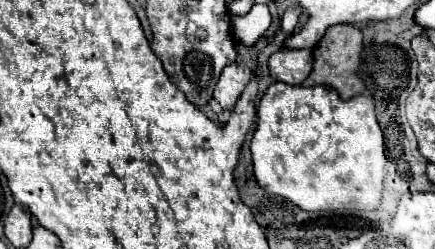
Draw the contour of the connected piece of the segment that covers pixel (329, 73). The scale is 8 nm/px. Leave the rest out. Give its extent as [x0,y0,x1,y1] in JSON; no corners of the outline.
[303,24,365,100]

